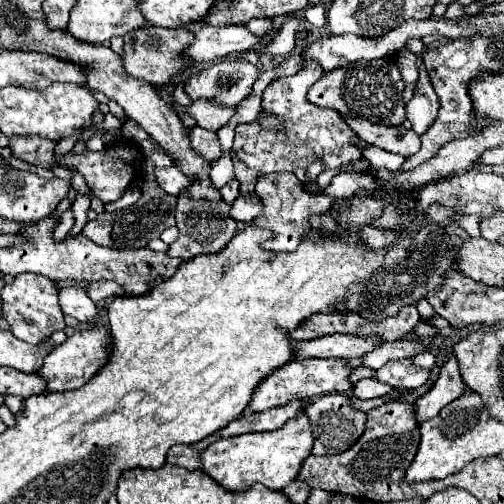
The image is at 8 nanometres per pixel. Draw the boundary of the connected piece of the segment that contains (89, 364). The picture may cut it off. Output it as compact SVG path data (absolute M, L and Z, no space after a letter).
M96 327L96 329L86 329L86 331L78 331L74 335L70 335L60 347L56 347L44 361L44 367L38 371L46 383L50 393L54 391L68 391L68 389L78 389L82 387L90 377L96 375L96 371L100 371L108 357L110 357L110 347L112 337L104 327Z

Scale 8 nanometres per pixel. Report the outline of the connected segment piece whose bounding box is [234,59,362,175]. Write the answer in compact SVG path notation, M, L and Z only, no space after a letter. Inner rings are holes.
M306 59L304 71L292 77L276 79L266 87L262 95L262 109L266 113L278 115L282 119L282 129L266 131L266 127L262 127L258 121L240 123L236 127L234 151L242 163L246 163L250 169L260 171L260 175L268 175L294 171L296 167L308 167L316 159L324 161L328 169L338 169L362 157L360 149L352 145L352 137L356 137L356 133L346 125L342 115L332 109L320 109L306 99L308 89L322 77L322 73L324 71L320 69L318 61Z

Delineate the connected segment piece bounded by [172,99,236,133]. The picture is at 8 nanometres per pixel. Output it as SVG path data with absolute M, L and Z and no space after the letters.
M204 99L202 101L194 101L190 107L182 107L182 105L178 105L174 101L172 107L174 107L176 113L180 113L180 111L190 113L196 119L198 127L214 131L214 133L218 129L226 127L230 123L230 119L234 117L234 113L236 113L236 107L224 107L224 105L216 103L216 101L204 101Z

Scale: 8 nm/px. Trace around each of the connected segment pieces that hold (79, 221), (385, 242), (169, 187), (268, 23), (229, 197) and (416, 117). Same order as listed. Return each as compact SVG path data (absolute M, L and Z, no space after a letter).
M76 195L76 201L72 203L72 211L74 211L74 219L76 221L74 221L72 229L68 231L68 233L72 233L72 237L80 235L82 229L86 227L86 223L88 223L88 219L86 219L88 209L90 209L90 199L86 195Z
M364 227L362 231L362 241L372 247L374 251L380 249L380 247L388 247L392 241L396 239L396 233L394 231L384 231L384 229L376 229L376 227Z
M162 167L162 169L154 169L156 181L158 185L170 193L170 195L178 195L184 187L188 187L194 179L186 177L184 173L180 173L176 167Z
M252 19L248 23L248 30L258 36L262 36L267 31L274 28L274 23L271 19Z
M232 179L232 181L228 181L224 187L222 187L222 199L226 199L226 203L232 203L236 197L238 197L238 187L240 187L240 183L236 181L236 179Z
M420 67L420 77L418 77L414 97L406 105L406 117L410 119L412 129L418 135L422 135L428 129L428 125L436 119L438 109L440 109L440 101L438 101L438 95L430 83L428 71L424 67Z

